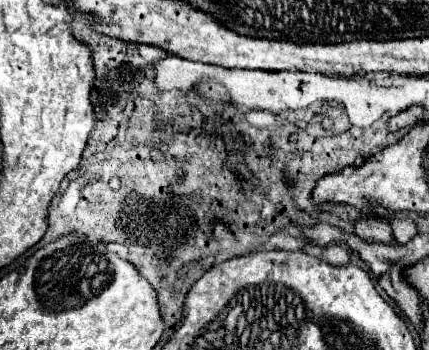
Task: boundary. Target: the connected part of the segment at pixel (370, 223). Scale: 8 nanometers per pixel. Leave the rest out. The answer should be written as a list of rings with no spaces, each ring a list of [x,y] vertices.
[[[368,215],[368,217],[362,217],[358,223],[354,223],[354,233],[360,239],[370,241],[370,243],[392,245],[394,243],[394,237],[392,237],[390,227],[382,227],[382,225],[384,225],[384,221],[380,221],[374,215]]]

